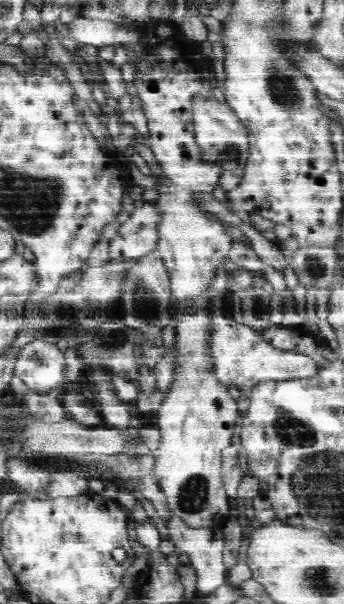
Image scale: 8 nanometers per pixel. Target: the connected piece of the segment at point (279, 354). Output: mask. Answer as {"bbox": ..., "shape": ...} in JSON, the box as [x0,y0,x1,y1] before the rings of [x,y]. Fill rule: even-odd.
{"bbox":[211,297,319,393],"shape":[[[218,297],[212,307],[216,316],[213,321],[211,348],[213,348],[213,356],[217,363],[217,374],[227,387],[233,383],[245,393],[249,393],[257,377],[313,377],[319,373],[319,363],[315,361],[315,357],[301,351],[273,349],[271,345],[265,345],[264,341],[257,341],[257,334],[253,328],[227,321],[223,317]]]}

